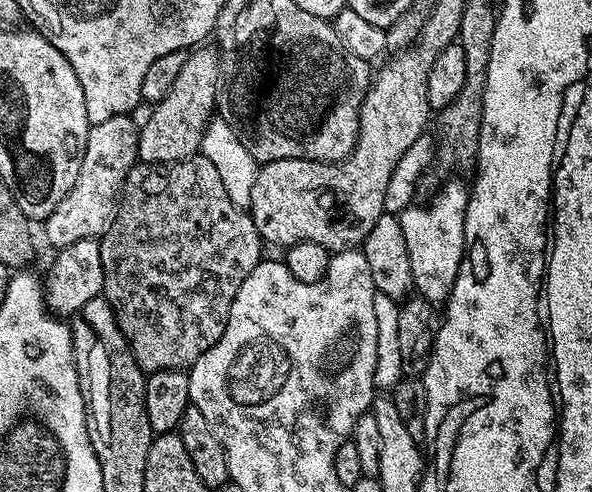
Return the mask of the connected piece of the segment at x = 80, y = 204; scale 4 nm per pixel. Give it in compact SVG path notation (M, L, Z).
M131 114L110 117L110 121L89 126L78 181L74 181L70 193L58 201L54 213L50 213L42 223L52 249L74 245L74 241L83 239L100 239L110 229L120 201L120 191L130 169L138 162L136 146L139 140L140 132Z

